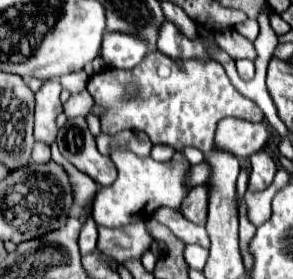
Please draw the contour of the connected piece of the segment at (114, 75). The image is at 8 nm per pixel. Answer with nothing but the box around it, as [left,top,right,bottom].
[87,54,263,152]

